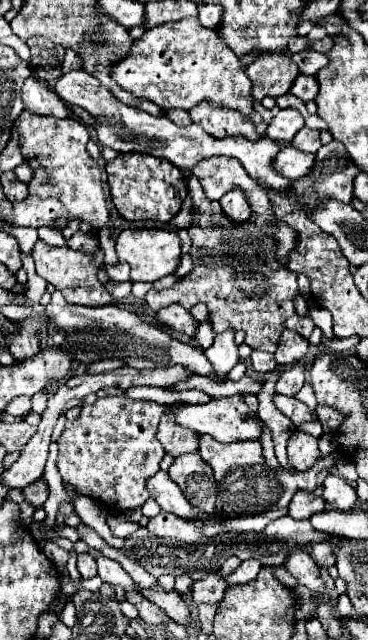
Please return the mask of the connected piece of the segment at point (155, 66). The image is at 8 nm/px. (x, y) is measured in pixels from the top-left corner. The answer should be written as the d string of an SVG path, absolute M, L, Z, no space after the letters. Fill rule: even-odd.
M197 17L147 29L133 41L127 57L109 65L109 71L111 79L115 79L121 89L153 101L161 109L191 109L201 101L207 101L217 107L237 109L245 117L253 111L251 79L247 77L243 63L225 47L215 31L203 27Z

